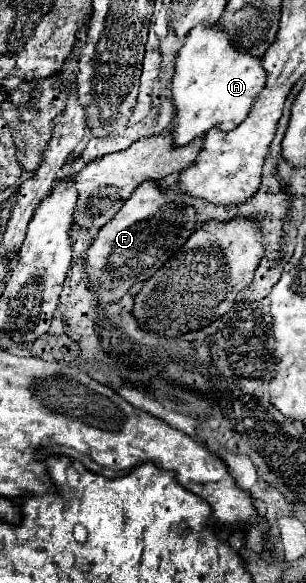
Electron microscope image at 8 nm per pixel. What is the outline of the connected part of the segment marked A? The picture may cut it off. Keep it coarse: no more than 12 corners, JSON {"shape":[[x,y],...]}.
{"shape":[[221,22],[175,60],[175,144],[239,126],[265,86],[261,58]]}

